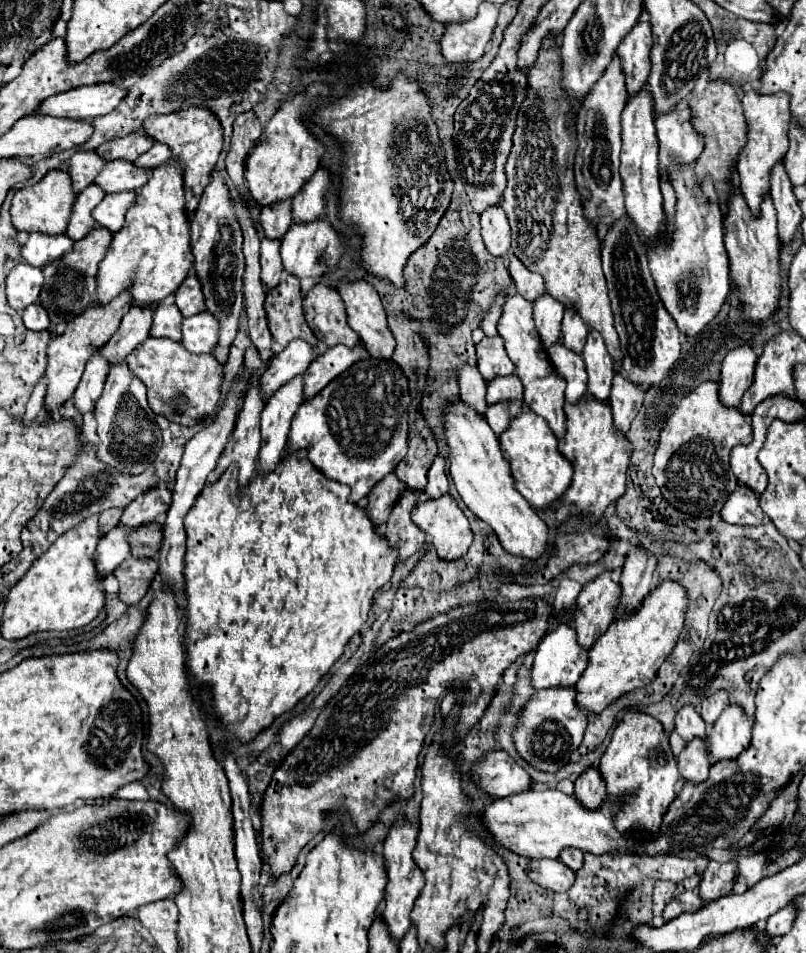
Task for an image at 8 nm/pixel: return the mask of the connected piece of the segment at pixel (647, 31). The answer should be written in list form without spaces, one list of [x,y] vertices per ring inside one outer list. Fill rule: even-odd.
[[[637,23],[617,49],[617,57],[625,73],[625,87],[629,97],[633,97],[635,93],[639,93],[639,89],[645,87],[645,81],[651,71],[651,61],[649,61],[651,45],[653,45],[651,25]]]

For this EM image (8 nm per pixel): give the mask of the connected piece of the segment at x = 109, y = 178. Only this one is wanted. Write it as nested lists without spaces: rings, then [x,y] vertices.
[[[111,161],[103,167],[103,171],[95,177],[95,185],[99,185],[107,195],[121,191],[135,191],[147,183],[149,171],[135,167],[127,161]]]

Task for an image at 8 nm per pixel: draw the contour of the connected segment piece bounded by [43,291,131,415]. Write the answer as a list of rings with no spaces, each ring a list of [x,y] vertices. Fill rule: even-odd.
[[[125,291],[123,295],[115,297],[107,305],[91,305],[83,315],[79,315],[67,323],[63,335],[59,335],[57,339],[53,339],[49,343],[47,369],[45,369],[47,391],[45,391],[45,405],[43,405],[49,415],[53,415],[67,399],[73,397],[73,391],[85,371],[85,363],[91,359],[93,351],[101,349],[111,339],[111,335],[119,327],[119,321],[123,319],[123,313],[127,313],[127,309],[129,309],[129,303],[131,303],[131,297]]]

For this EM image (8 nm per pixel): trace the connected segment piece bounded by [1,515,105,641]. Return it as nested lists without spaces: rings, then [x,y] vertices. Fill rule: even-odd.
[[[91,515],[67,533],[63,533],[9,589],[1,615],[3,639],[23,639],[41,631],[71,631],[91,623],[105,605],[105,593],[99,589],[93,553],[99,543],[99,517]]]

